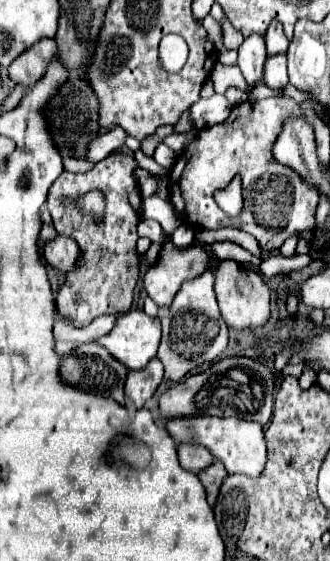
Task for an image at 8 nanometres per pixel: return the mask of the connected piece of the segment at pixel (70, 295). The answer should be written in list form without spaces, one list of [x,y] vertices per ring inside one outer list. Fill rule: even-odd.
[[[113,152],[103,158],[87,174],[63,172],[49,188],[47,206],[53,216],[55,230],[63,236],[75,238],[81,248],[81,266],[67,274],[65,284],[57,294],[57,310],[69,316],[75,326],[85,326],[93,318],[104,314],[117,314],[117,308],[127,308],[133,302],[133,290],[139,278],[139,254],[137,254],[137,222],[141,220],[141,192],[133,174],[137,162],[133,154]],[[89,190],[101,190],[107,198],[107,208],[101,224],[95,224],[87,214],[77,212],[61,204],[63,196],[77,198]]]

